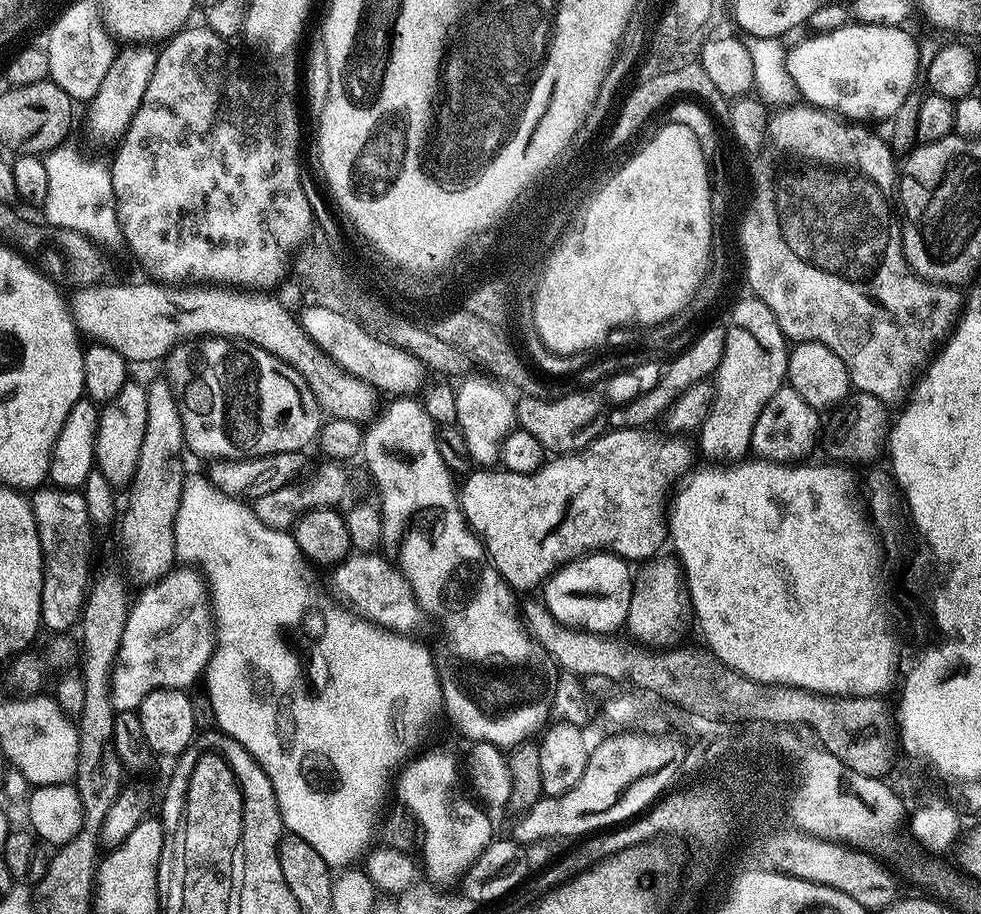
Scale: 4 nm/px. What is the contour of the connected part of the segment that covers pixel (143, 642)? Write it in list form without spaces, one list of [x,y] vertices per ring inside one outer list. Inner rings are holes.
[[[177,567],[141,592],[137,600],[135,597],[131,601],[112,670],[112,706],[117,713],[136,712],[146,694],[159,688],[191,689],[191,684],[203,677],[214,647],[210,598],[195,571]]]

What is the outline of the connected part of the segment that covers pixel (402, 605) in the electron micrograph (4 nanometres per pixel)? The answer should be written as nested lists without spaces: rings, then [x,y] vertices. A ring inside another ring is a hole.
[[[380,554],[349,555],[335,569],[340,592],[348,598],[347,603],[365,619],[396,632],[411,633],[418,617],[416,599],[399,567],[391,559],[383,560],[382,557]]]

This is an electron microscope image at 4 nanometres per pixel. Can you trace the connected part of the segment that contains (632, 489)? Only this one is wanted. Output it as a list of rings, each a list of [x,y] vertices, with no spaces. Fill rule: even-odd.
[[[612,428],[611,430],[605,431],[604,435],[598,437],[583,452],[570,452],[557,455],[555,458],[549,459],[543,464],[537,472],[514,474],[507,470],[473,470],[467,476],[463,477],[462,483],[458,488],[460,508],[464,512],[464,517],[468,520],[468,525],[472,527],[473,532],[483,542],[491,567],[498,570],[498,574],[508,584],[509,588],[515,590],[517,593],[528,592],[531,588],[539,589],[557,568],[570,563],[571,560],[577,560],[580,556],[587,556],[594,552],[611,552],[612,555],[620,556],[623,560],[629,562],[647,562],[653,559],[663,549],[660,547],[666,544],[666,541],[669,539],[668,511],[670,508],[670,497],[673,495],[678,482],[683,481],[693,467],[691,464],[692,452],[694,456],[694,448],[693,445],[691,448],[686,441],[679,440],[681,437],[676,434],[668,434],[665,440],[660,436],[647,436],[648,434],[647,431],[638,428]]]

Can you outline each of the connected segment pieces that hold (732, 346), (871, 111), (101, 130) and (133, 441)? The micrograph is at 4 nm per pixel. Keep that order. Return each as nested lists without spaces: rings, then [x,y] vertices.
[[[755,298],[740,300],[732,308],[732,324],[726,331],[724,357],[714,374],[716,397],[706,420],[698,429],[698,452],[709,456],[709,461],[731,466],[749,455],[758,414],[774,398],[778,389],[785,387],[788,374],[789,341],[778,326],[770,306]]]
[[[845,22],[838,30],[812,34],[809,40],[801,42],[797,48],[789,47],[786,55],[790,76],[796,82],[797,93],[804,96],[809,105],[822,108],[852,122],[879,122],[884,120],[906,98],[916,85],[916,75],[921,75],[920,48],[914,37],[908,33],[907,27],[882,26],[881,24],[861,24],[859,22]]]
[[[124,46],[117,51],[110,70],[106,70],[106,78],[102,78],[102,86],[98,86],[98,94],[94,94],[87,105],[88,132],[98,143],[115,145],[123,140],[142,102],[142,94],[146,94],[146,86],[150,86],[156,57],[157,53],[148,46]]]
[[[129,382],[114,398],[100,408],[100,421],[96,431],[95,467],[104,475],[113,489],[124,490],[131,485],[134,470],[138,470],[138,454],[142,454],[142,438],[146,438],[147,387]]]

